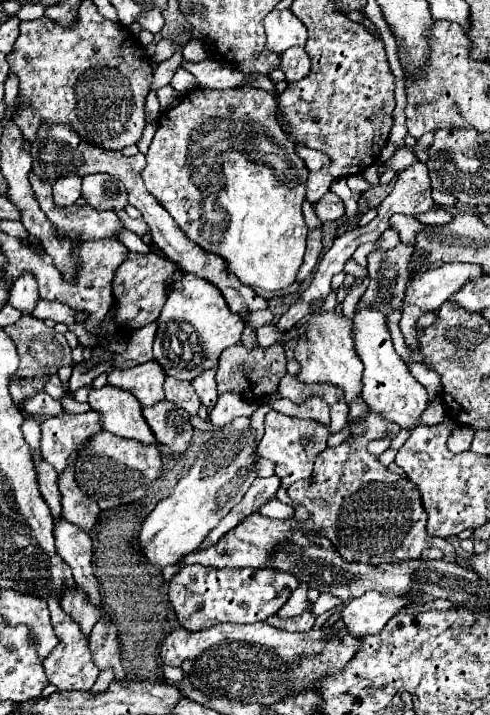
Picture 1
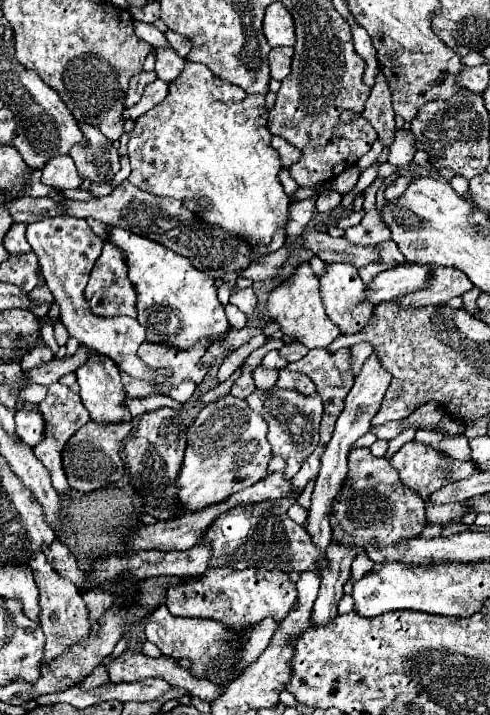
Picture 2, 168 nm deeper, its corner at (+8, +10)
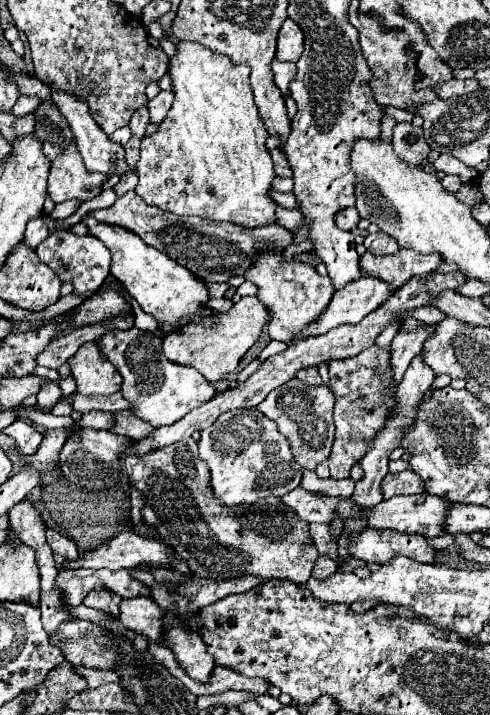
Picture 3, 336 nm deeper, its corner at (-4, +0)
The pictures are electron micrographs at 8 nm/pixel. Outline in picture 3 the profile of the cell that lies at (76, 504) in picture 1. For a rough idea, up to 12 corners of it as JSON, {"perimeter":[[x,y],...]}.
{"perimeter":[[58,382],[40,386],[36,398],[42,412],[50,412],[62,396]]}

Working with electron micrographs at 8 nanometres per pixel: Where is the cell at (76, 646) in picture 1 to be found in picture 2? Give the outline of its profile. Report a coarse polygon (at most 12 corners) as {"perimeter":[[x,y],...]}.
{"perimeter":[[44,554],[30,568],[40,590],[44,662],[90,634],[88,610]]}

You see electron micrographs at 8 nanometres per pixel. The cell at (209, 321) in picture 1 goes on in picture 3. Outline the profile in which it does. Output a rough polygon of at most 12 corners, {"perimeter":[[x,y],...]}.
{"perimeter":[[84,216],[110,274],[166,334],[200,322],[204,282],[130,230]]}

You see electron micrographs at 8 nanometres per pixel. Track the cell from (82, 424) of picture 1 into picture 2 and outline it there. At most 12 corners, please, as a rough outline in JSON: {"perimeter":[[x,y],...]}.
{"perimeter":[[38,410],[16,412],[16,434],[28,446],[44,440]]}

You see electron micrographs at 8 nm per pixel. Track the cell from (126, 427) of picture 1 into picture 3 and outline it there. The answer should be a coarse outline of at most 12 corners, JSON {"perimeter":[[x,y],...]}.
{"perimeter":[[84,342],[68,360],[80,394],[114,394],[122,376]]}

